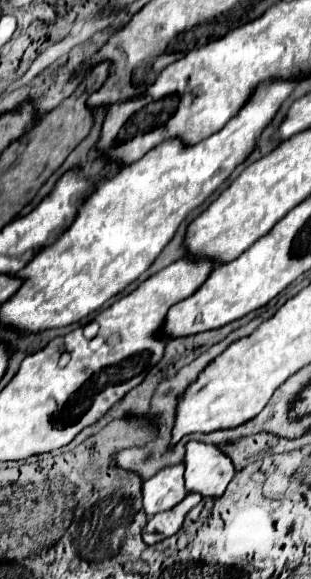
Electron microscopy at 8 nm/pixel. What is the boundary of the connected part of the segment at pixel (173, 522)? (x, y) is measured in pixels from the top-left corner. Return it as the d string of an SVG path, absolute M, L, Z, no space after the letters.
M187 493L185 499L181 503L177 503L177 507L169 509L169 511L163 511L163 513L157 513L153 519L149 519L149 523L145 525L143 529L143 541L147 545L153 545L153 543L159 543L163 541L165 537L171 537L175 535L181 525L183 525L183 519L185 515L201 501L201 495L197 493Z

